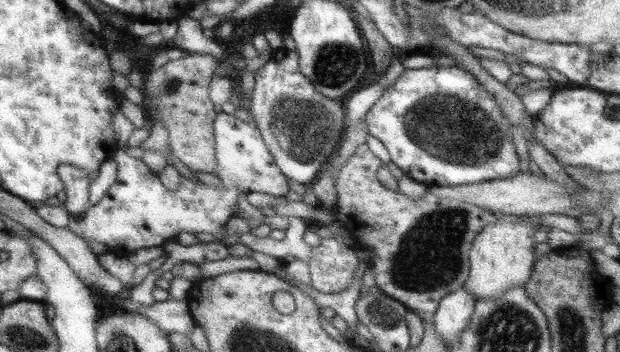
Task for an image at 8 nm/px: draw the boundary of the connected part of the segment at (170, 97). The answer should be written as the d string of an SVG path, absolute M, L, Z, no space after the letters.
M187 53L168 60L161 67L152 67L144 79L145 107L158 112L157 118L167 130L172 154L193 173L216 170L212 124L217 112L213 111L208 86L219 64L220 61L210 54Z

